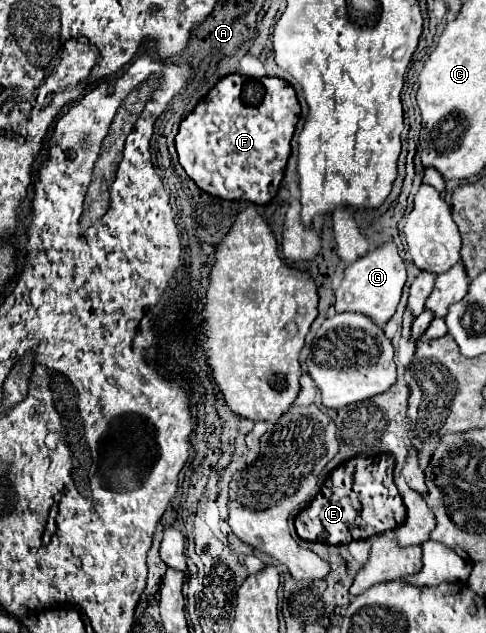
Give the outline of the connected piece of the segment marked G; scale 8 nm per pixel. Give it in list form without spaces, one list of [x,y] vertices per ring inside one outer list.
[[[393,243],[379,245],[377,249],[369,251],[367,255],[363,255],[361,259],[357,259],[355,263],[345,267],[343,281],[335,289],[335,311],[337,313],[343,313],[343,311],[363,313],[369,319],[373,319],[375,325],[383,327],[395,313],[405,279],[407,279],[405,261],[399,255],[397,247]]]

